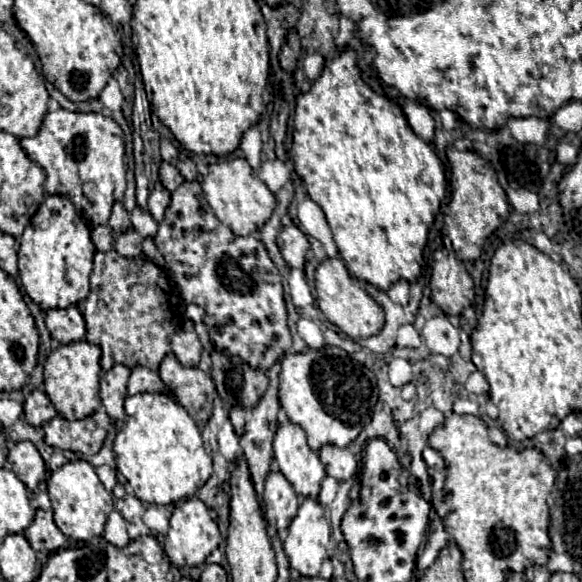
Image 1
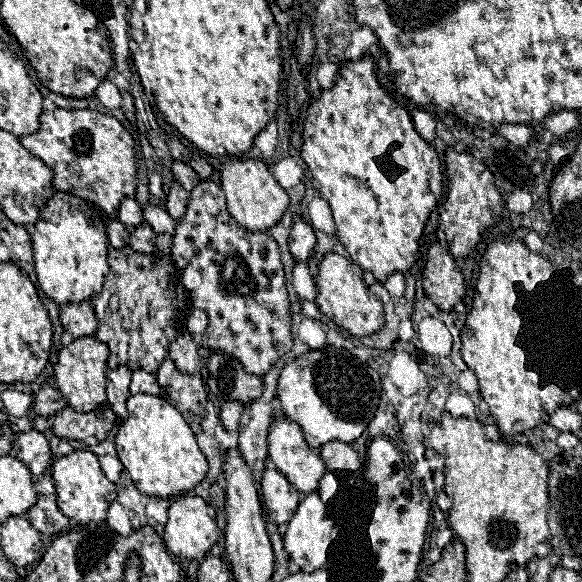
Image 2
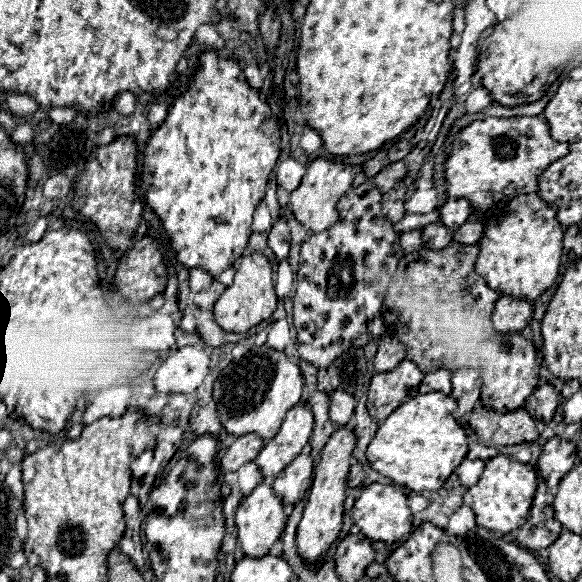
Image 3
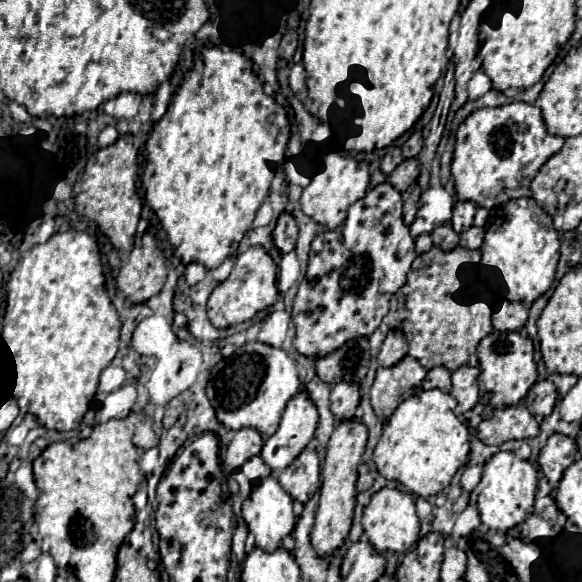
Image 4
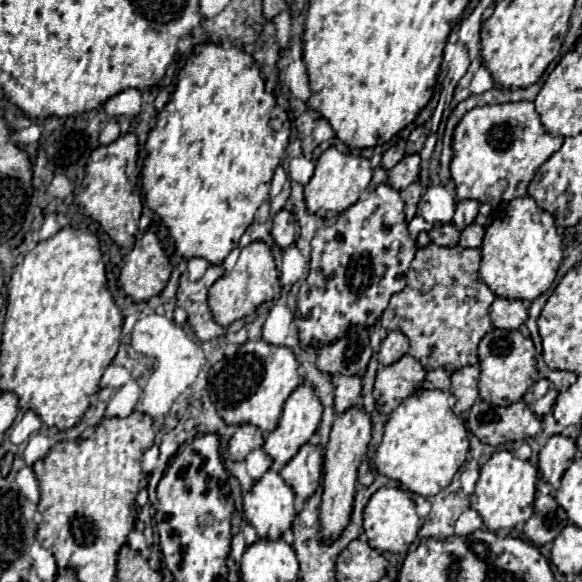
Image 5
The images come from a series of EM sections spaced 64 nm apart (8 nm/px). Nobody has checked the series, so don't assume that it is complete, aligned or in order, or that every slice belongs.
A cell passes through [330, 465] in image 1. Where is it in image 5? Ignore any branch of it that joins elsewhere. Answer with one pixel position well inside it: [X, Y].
[246, 438]

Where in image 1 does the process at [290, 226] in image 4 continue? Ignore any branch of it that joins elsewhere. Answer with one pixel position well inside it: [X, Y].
[293, 243]

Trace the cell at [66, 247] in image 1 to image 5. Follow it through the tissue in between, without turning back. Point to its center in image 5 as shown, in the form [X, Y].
[520, 252]

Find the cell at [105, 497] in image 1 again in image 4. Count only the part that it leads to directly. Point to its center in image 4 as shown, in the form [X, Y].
[508, 486]

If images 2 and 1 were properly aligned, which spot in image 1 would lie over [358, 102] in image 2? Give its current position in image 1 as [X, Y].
[344, 93]

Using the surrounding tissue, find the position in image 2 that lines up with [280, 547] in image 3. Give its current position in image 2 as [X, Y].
[287, 561]

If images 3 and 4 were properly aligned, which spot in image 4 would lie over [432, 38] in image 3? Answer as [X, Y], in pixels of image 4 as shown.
[433, 26]

